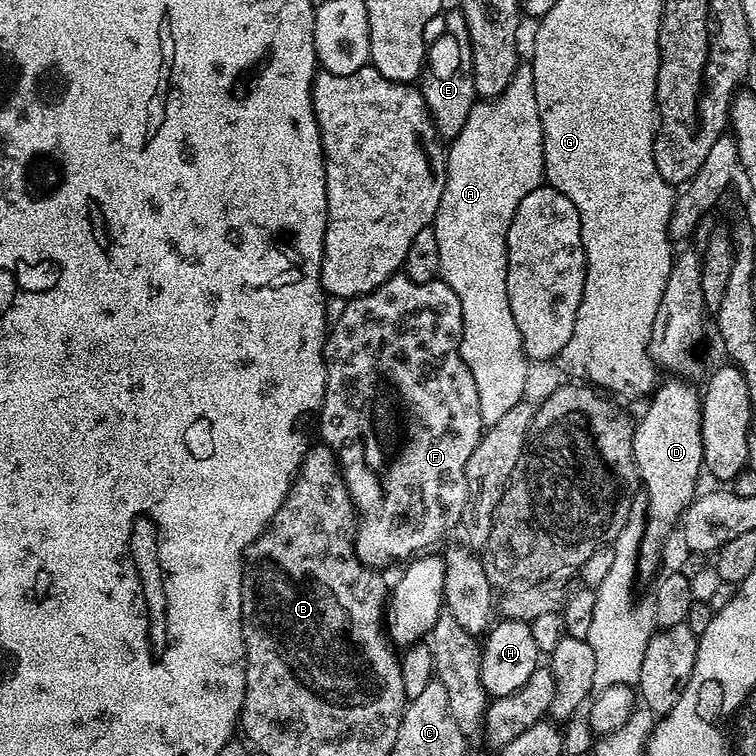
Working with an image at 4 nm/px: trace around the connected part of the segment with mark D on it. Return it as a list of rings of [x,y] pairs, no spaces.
[[[668,378],[664,385],[651,393],[647,401],[648,409],[638,420],[632,434],[632,457],[636,463],[636,475],[642,485],[645,497],[650,488],[656,490],[656,478],[670,478],[668,488],[676,492],[688,492],[691,496],[682,498],[682,506],[687,508],[697,495],[696,479],[702,476],[704,455],[702,454],[702,434],[700,433],[701,393],[691,388],[684,378]]]

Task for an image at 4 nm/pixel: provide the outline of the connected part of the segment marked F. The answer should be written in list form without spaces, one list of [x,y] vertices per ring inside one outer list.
[[[403,274],[391,276],[382,286],[364,296],[349,299],[342,318],[330,325],[324,341],[324,364],[328,367],[328,389],[324,391],[324,401],[318,413],[320,419],[320,437],[329,450],[336,456],[340,466],[340,475],[356,509],[356,534],[354,543],[356,557],[361,564],[369,568],[379,569],[380,564],[388,564],[391,560],[404,560],[423,553],[431,544],[436,544],[452,527],[459,525],[464,519],[468,483],[466,482],[466,462],[470,462],[470,454],[478,446],[484,423],[480,417],[478,406],[478,386],[474,386],[474,374],[462,362],[460,339],[462,338],[462,302],[458,302],[458,294],[450,290],[445,280],[439,278],[430,282],[414,282]]]

